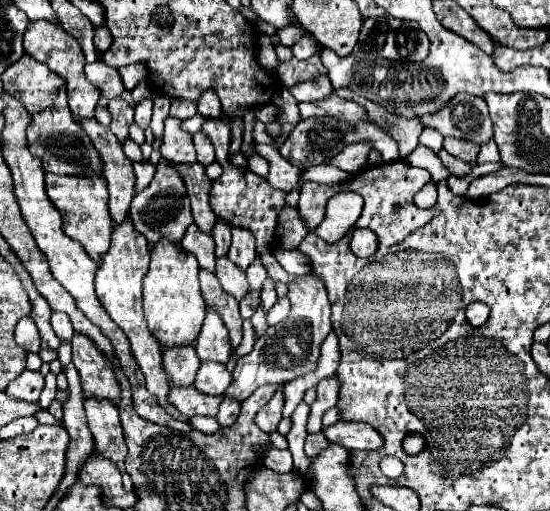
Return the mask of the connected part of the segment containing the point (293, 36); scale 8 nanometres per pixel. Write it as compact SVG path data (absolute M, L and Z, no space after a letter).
M290 25L290 27L284 27L284 29L278 31L278 39L286 47L290 47L292 43L296 43L302 35L308 35L308 33L302 27L298 27L298 25Z

